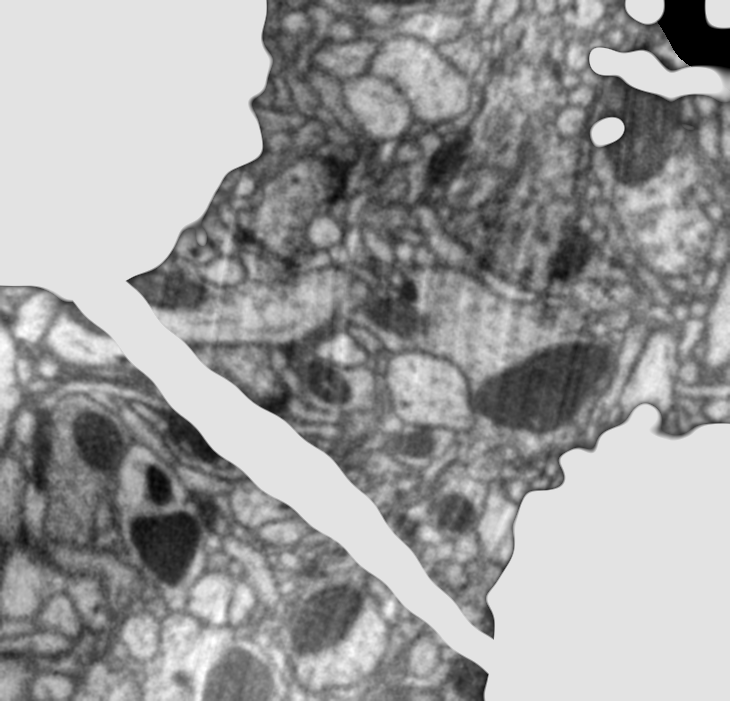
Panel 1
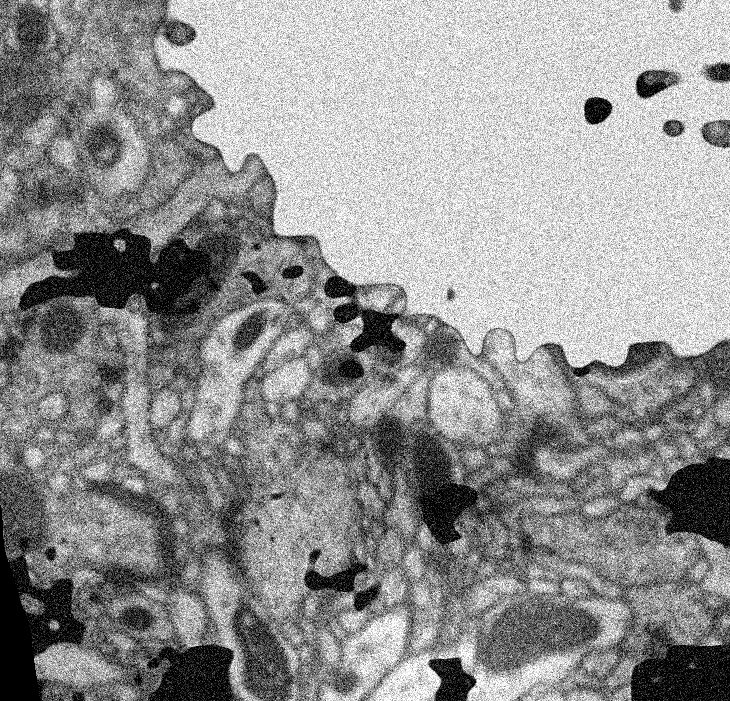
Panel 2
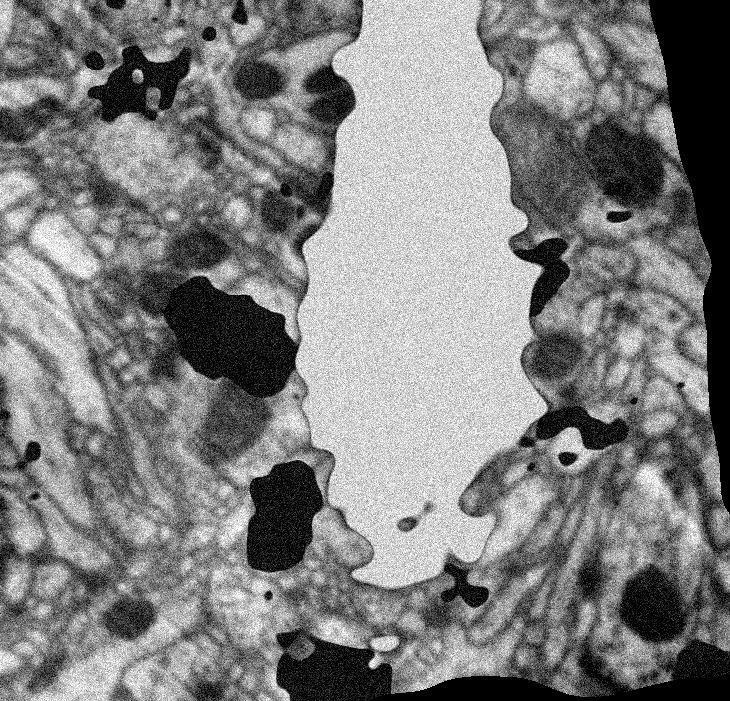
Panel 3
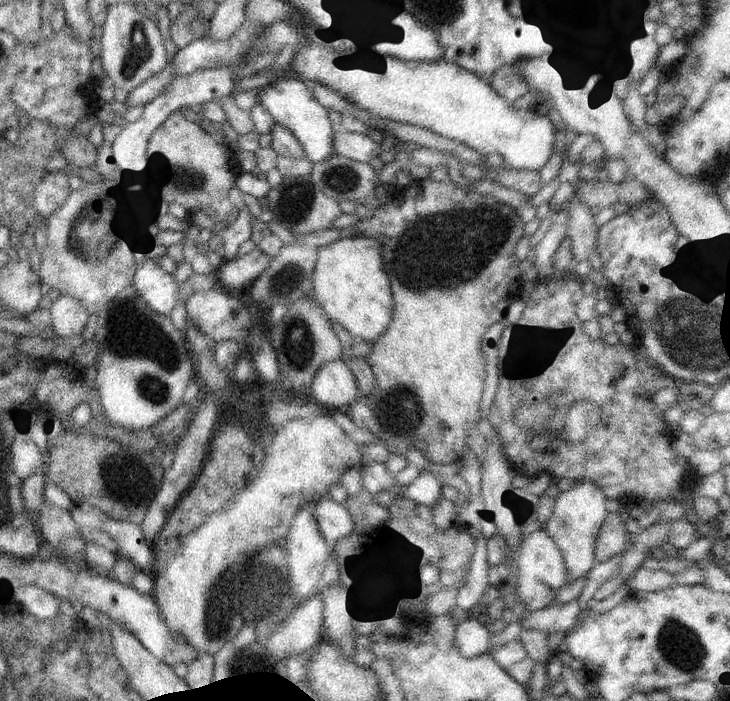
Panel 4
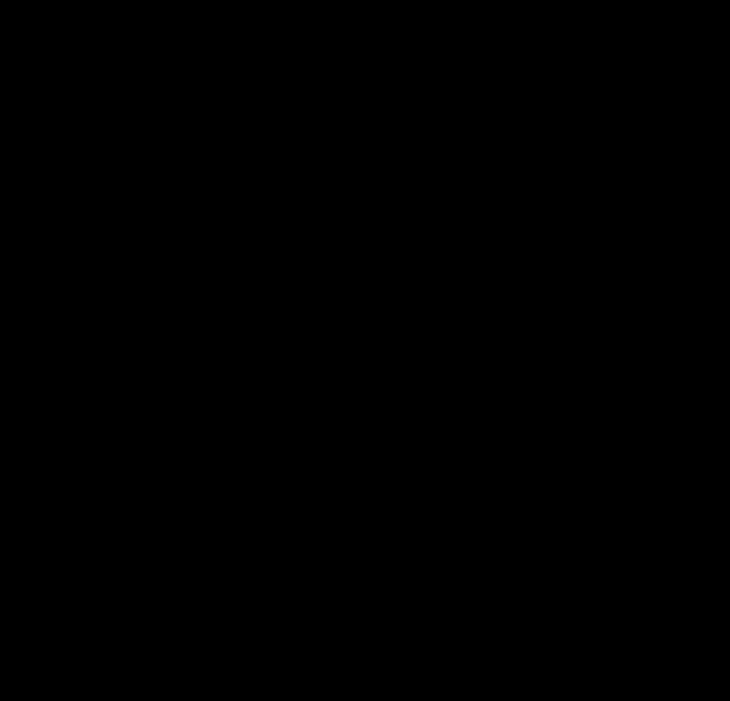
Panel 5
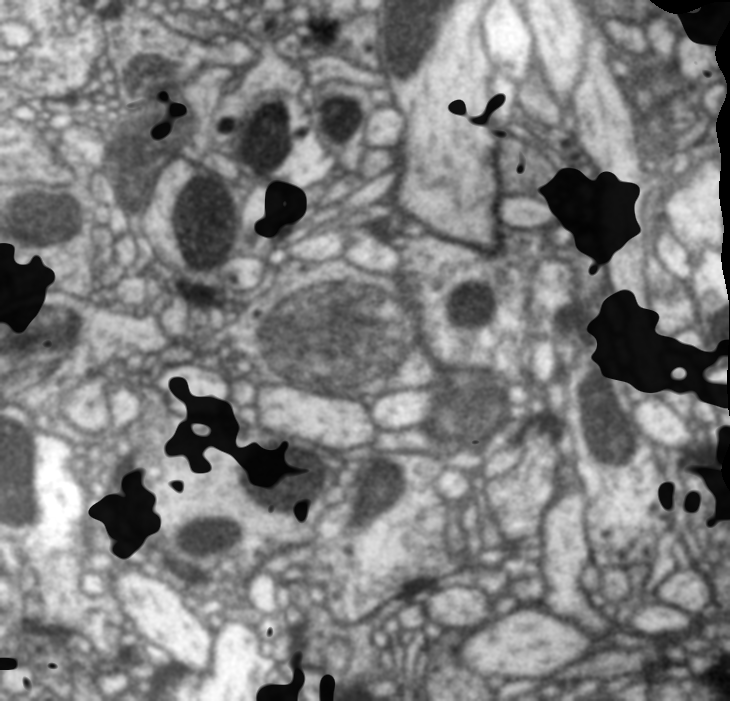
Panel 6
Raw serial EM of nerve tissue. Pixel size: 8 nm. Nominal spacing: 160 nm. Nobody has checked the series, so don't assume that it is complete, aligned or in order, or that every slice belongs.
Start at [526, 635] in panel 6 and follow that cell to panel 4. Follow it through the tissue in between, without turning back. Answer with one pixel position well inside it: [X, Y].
[577, 517]

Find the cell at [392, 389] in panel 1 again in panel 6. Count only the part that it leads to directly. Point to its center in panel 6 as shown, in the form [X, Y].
[328, 422]

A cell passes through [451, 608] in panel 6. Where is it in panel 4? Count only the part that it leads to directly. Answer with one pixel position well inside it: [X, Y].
[542, 574]

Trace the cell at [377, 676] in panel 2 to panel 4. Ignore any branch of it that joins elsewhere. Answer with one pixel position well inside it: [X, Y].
[288, 101]

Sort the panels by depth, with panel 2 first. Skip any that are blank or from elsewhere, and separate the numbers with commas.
2, 3, 4, 1, 6

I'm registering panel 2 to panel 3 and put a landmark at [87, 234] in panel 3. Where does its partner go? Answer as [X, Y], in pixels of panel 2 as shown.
[396, 597]

